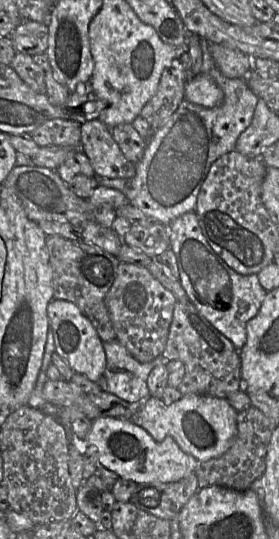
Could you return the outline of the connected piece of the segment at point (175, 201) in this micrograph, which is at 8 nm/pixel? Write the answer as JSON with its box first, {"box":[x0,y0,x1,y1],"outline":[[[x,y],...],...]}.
{"box":[97,39,259,227],"outline":[[[201,39],[201,73],[211,77],[223,90],[223,102],[217,107],[205,108],[184,99],[165,124],[155,130],[152,137],[147,141],[143,158],[135,164],[136,174],[133,178],[97,177],[100,186],[121,191],[130,203],[139,208],[144,214],[168,227],[179,216],[195,211],[198,194],[212,164],[222,155],[235,149],[239,136],[252,122],[259,99],[244,78],[227,78],[220,72],[211,55],[209,46],[208,41]]]}

